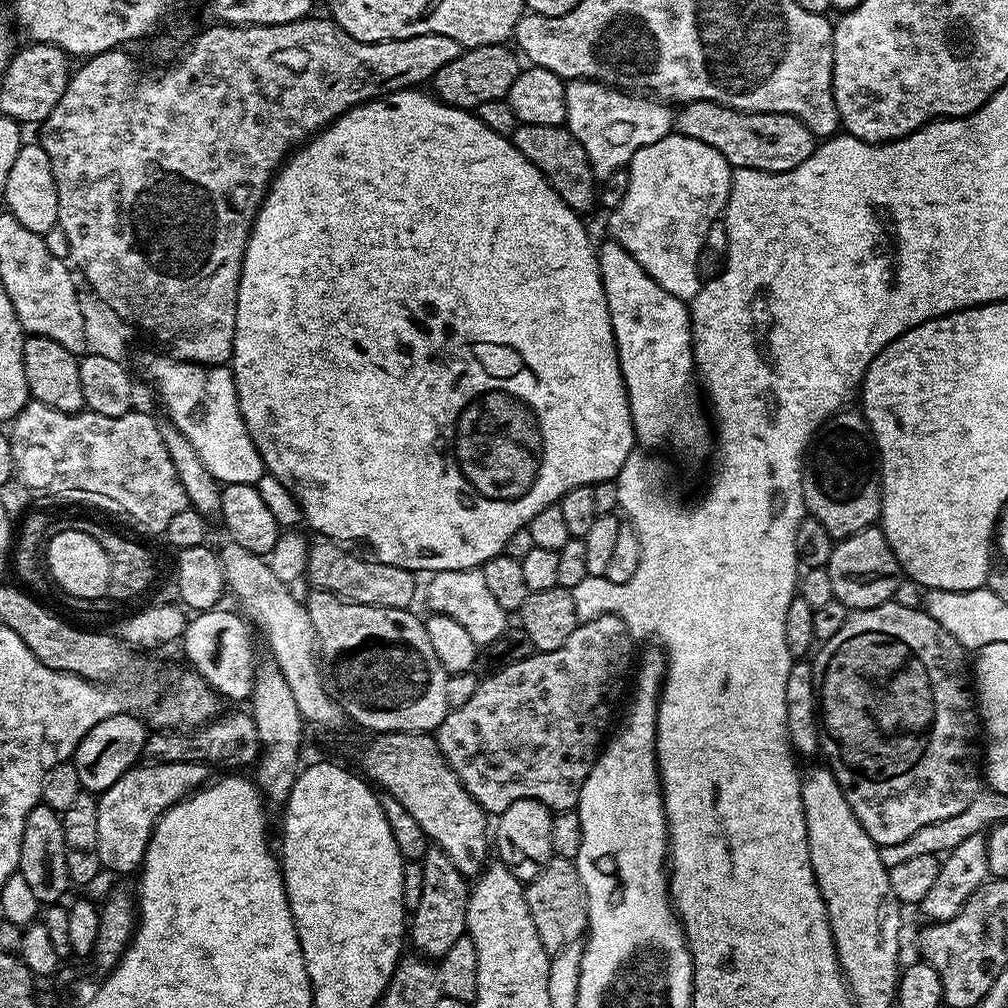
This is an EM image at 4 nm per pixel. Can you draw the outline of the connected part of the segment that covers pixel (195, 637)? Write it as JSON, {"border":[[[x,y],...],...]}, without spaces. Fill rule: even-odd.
{"border":[[[220,611],[198,612],[187,621],[182,637],[184,656],[209,688],[225,701],[247,701],[252,694],[258,663],[258,655],[252,649],[252,634],[248,630],[250,624],[239,611]]]}

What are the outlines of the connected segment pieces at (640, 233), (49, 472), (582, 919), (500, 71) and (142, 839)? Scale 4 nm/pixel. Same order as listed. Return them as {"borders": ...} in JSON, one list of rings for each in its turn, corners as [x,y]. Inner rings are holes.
{"borders":[[[[679,134],[642,146],[626,169],[629,186],[622,202],[607,213],[607,235],[621,244],[662,290],[691,302],[702,287],[700,255],[712,223],[727,209],[734,169],[714,146]]],[[[29,402],[10,421],[11,428],[12,466],[18,480],[20,476],[32,492],[41,492],[44,496],[81,496],[104,512],[125,512],[156,534],[166,530],[166,522],[170,522],[178,510],[188,507],[186,490],[182,490],[182,482],[178,482],[178,474],[174,474],[174,462],[170,462],[170,454],[166,454],[166,445],[162,443],[160,424],[144,412],[133,410],[118,418],[106,418],[87,410],[66,414],[45,404]]],[[[552,859],[535,878],[527,881],[524,893],[526,906],[530,906],[530,918],[534,918],[534,926],[538,930],[538,938],[542,938],[542,946],[548,953],[555,954],[573,947],[587,933],[588,899],[573,861]]],[[[507,43],[487,44],[461,51],[460,56],[454,58],[454,62],[446,62],[442,70],[433,74],[430,81],[431,95],[441,100],[443,104],[465,110],[475,110],[478,106],[482,106],[482,102],[505,99],[510,86],[514,86],[514,78],[518,78],[518,74],[522,71],[521,57],[508,47]]],[[[145,763],[130,769],[114,786],[99,793],[98,806],[98,858],[101,869],[112,872],[135,873],[141,867],[144,851],[152,831],[167,808],[191,796],[193,791],[209,779],[209,765]]]]}

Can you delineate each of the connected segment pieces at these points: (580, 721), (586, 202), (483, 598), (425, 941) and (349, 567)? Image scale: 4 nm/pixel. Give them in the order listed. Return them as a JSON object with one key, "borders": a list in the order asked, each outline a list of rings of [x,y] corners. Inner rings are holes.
{"borders":[[[[599,616],[593,620],[585,620],[577,623],[574,634],[570,634],[570,638],[566,638],[566,642],[561,648],[549,652],[535,651],[524,661],[503,665],[500,668],[501,672],[496,672],[493,676],[483,677],[480,680],[478,690],[474,690],[474,694],[471,696],[470,702],[466,702],[466,706],[449,711],[448,717],[440,723],[440,727],[435,733],[436,743],[439,744],[446,762],[454,770],[454,774],[458,774],[462,786],[466,786],[466,790],[472,795],[474,802],[478,802],[478,806],[482,806],[484,811],[489,814],[499,814],[506,810],[506,806],[519,800],[537,800],[546,805],[553,813],[571,812],[579,805],[582,782],[586,782],[590,770],[600,757],[600,750],[604,747],[606,737],[613,727],[612,715],[616,712],[616,703],[619,702],[620,695],[624,692],[624,683],[627,680],[629,683],[630,673],[634,668],[632,647],[634,647],[632,635],[628,633],[628,627],[626,622],[622,622],[622,618]]],[[[517,123],[511,136],[514,147],[521,152],[531,164],[548,180],[549,186],[566,202],[566,206],[573,208],[578,214],[585,214],[598,204],[598,177],[592,172],[590,158],[574,138],[574,134],[567,126],[534,126],[533,124]]],[[[480,568],[433,572],[429,580],[432,580],[428,584],[428,604],[432,607],[431,611],[438,616],[454,618],[454,622],[458,622],[478,646],[492,645],[509,631],[509,613],[504,612],[490,594]]],[[[429,847],[424,859],[419,862],[422,869],[422,898],[418,908],[410,914],[410,944],[424,958],[439,958],[466,935],[466,906],[470,884],[466,877],[446,858],[441,848]]],[[[313,535],[308,540],[308,567],[306,580],[312,583],[313,589],[321,592],[333,592],[351,604],[366,606],[382,606],[383,608],[413,607],[416,600],[417,573],[406,570],[402,566],[390,566],[386,562],[367,555],[355,556],[347,552],[347,547],[341,546],[329,536]]]]}

